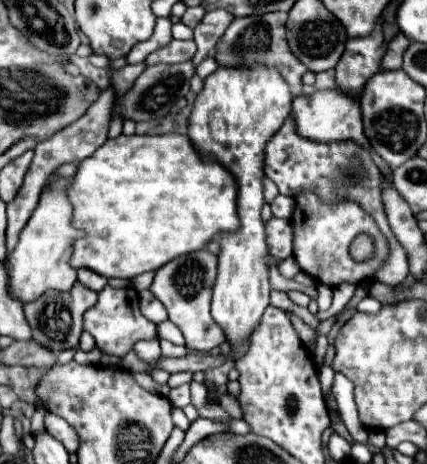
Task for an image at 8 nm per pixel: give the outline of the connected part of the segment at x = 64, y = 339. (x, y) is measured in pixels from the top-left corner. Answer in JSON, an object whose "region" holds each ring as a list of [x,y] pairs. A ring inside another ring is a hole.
{"region":[[[76,280],[68,292],[48,290],[44,296],[40,296],[32,302],[26,302],[24,316],[32,328],[32,338],[38,340],[40,344],[52,348],[54,352],[78,346],[80,334],[82,334],[82,314],[88,308],[92,308],[92,304],[96,304],[96,298],[98,298],[96,292],[92,292],[90,288],[86,288],[84,284],[80,284]]]}

